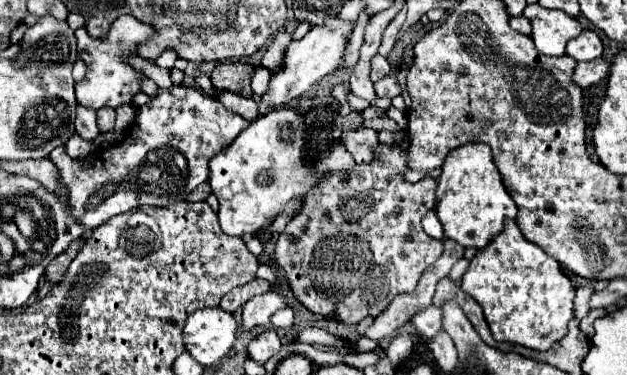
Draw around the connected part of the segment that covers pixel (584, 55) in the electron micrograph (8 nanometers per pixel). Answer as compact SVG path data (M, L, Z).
M581 31L575 39L567 43L565 53L575 61L593 61L601 57L603 43L595 31Z

